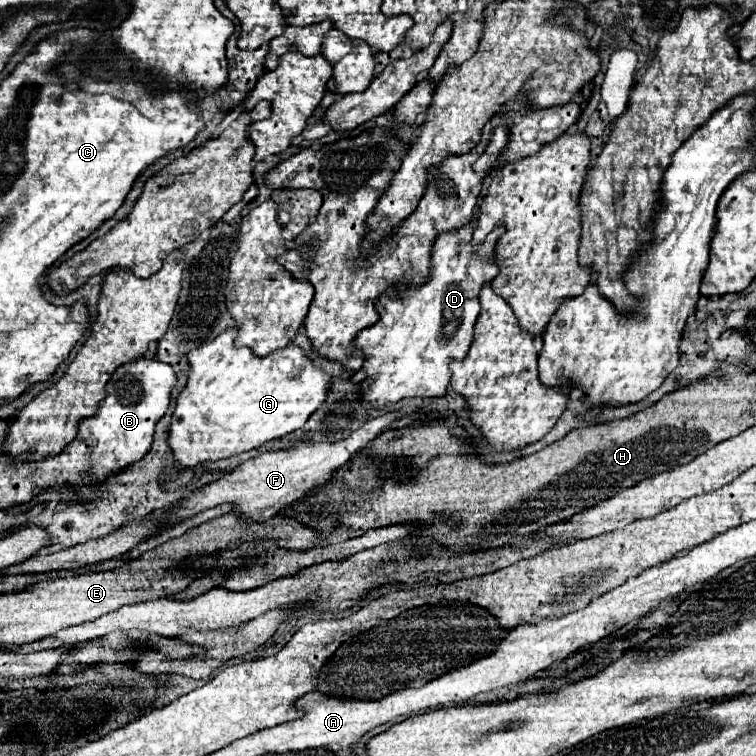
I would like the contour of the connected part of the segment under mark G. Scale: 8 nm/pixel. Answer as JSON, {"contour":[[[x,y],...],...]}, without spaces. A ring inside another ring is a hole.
{"contour":[[[228,328],[212,342],[202,344],[200,348],[190,350],[188,354],[188,364],[190,364],[188,380],[184,390],[176,398],[176,408],[172,414],[170,436],[168,436],[168,444],[176,460],[176,474],[194,468],[198,464],[224,460],[260,448],[270,440],[278,440],[302,428],[304,422],[310,418],[310,414],[316,412],[326,400],[326,392],[330,388],[330,376],[320,368],[316,368],[298,346],[290,344],[284,350],[272,352],[266,358],[258,358],[250,352],[250,348],[234,348],[236,332],[238,332],[236,328]]]}

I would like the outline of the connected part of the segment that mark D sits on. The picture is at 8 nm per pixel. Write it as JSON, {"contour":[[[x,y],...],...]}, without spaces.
{"contour":[[[476,218],[450,234],[442,234],[434,242],[432,250],[432,276],[426,284],[418,288],[410,288],[404,292],[404,298],[398,298],[396,288],[388,288],[384,296],[380,296],[376,304],[378,322],[366,330],[362,330],[354,338],[354,350],[362,352],[366,378],[362,380],[362,400],[364,408],[386,408],[402,398],[438,398],[446,394],[448,382],[450,382],[450,362],[462,360],[466,356],[466,350],[472,344],[472,328],[476,324],[476,318],[480,314],[480,290],[486,282],[492,282],[492,278],[498,274],[498,266],[494,264],[494,244],[502,236],[502,228],[496,228],[488,234],[482,248],[472,254],[472,232],[476,226]]]}

